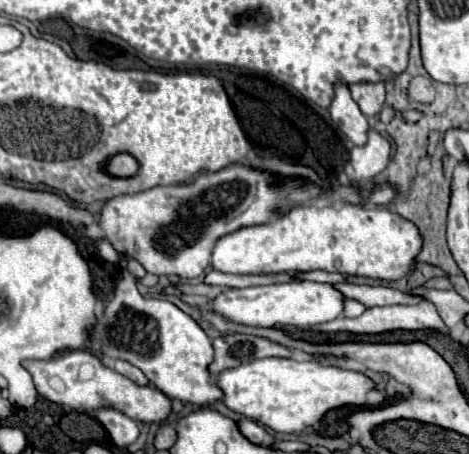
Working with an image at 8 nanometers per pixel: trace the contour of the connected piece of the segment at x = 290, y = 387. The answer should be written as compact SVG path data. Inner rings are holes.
M261 358L255 362L247 362L243 366L235 366L231 370L219 372L219 376L215 376L215 384L221 388L221 392L223 392L221 402L229 410L243 414L257 422L261 420L263 426L267 426L275 432L303 432L305 428L320 425L321 418L325 416L327 410L341 408L341 406L363 406L367 392L375 388L373 380L369 380L365 374L341 370L341 368L319 366L311 360L297 362L293 358Z

